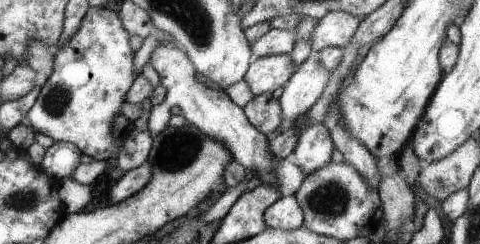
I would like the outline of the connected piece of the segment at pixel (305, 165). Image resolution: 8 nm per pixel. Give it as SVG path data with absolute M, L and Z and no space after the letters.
M321 122L305 124L298 129L292 151L296 157L295 165L301 169L305 177L330 161L333 148L331 136Z

